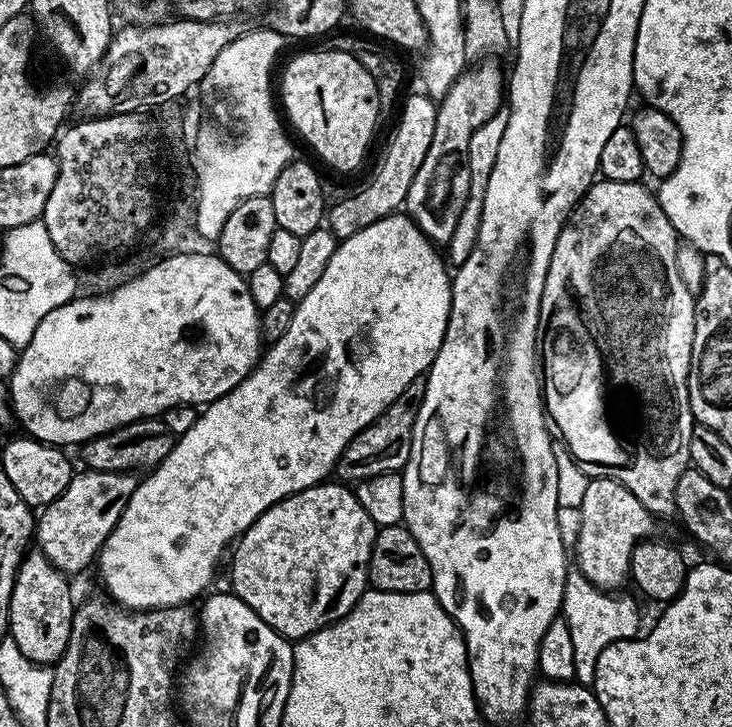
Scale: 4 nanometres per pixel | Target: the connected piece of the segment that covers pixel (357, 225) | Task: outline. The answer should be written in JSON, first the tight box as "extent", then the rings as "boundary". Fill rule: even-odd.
{"extent":[326,94,437,241],"boundary":[[[419,94],[412,96],[399,109],[400,121],[396,124],[396,133],[392,136],[392,141],[388,144],[388,149],[384,152],[384,157],[380,160],[380,165],[376,168],[376,173],[372,176],[372,181],[365,186],[361,192],[356,192],[353,196],[348,196],[345,200],[340,200],[336,205],[329,207],[326,212],[326,227],[329,228],[337,241],[350,238],[350,234],[358,234],[358,230],[366,230],[374,222],[382,218],[399,213],[404,208],[404,199],[410,190],[410,182],[414,182],[414,174],[418,174],[418,166],[422,166],[422,158],[426,158],[426,150],[430,150],[430,138],[434,138],[434,122],[436,121],[437,105],[431,96]]]}

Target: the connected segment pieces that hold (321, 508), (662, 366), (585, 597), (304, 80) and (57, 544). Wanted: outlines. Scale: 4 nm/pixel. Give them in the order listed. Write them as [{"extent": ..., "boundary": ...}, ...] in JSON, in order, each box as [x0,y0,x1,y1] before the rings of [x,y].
[{"extent":[230,482,378,642],"boundary":[[[340,482],[332,483],[315,484],[270,506],[270,510],[262,513],[235,541],[231,553],[230,591],[242,598],[242,602],[246,602],[246,606],[250,606],[250,610],[254,610],[254,614],[266,622],[266,626],[285,636],[289,642],[303,640],[327,624],[341,620],[369,587],[368,563],[378,526],[370,514],[362,510],[362,502],[358,502],[351,487]]]},{"extent":[538,179,696,517],"boundary":[[[597,179],[588,187],[584,197],[578,201],[568,221],[554,242],[554,254],[550,254],[550,270],[546,270],[546,286],[542,286],[542,306],[538,318],[538,360],[542,365],[542,395],[544,410],[550,431],[572,455],[574,462],[589,478],[617,480],[653,517],[676,516],[674,492],[678,490],[678,478],[690,466],[690,434],[694,427],[692,407],[688,397],[688,375],[690,358],[694,346],[696,325],[696,296],[682,282],[675,264],[678,237],[670,218],[662,210],[657,193],[644,182],[614,182]]]},{"extent":[562,562,641,686],"boundary":[[[575,562],[569,563],[566,570],[562,618],[570,626],[570,639],[574,642],[575,681],[579,684],[590,686],[594,682],[598,654],[602,654],[606,646],[619,640],[637,639],[641,631],[640,612],[636,609],[635,602],[628,596],[620,595],[624,594],[613,594],[611,591],[595,588]]]},{"extent":[278,50,382,172],"boundary":[[[346,50],[340,52],[304,52],[296,56],[284,68],[284,81],[279,81],[278,92],[284,95],[282,108],[289,125],[300,131],[300,136],[329,164],[340,172],[352,172],[364,160],[368,143],[376,132],[376,119],[382,116],[378,102],[378,90],[374,78]]]},{"extent":[34,471,138,574],"boundary":[[[77,471],[73,475],[70,486],[66,486],[66,490],[62,490],[62,494],[54,498],[54,502],[50,502],[42,509],[36,521],[34,540],[38,550],[46,554],[52,565],[65,574],[84,572],[91,564],[93,567],[97,563],[106,538],[110,538],[114,526],[118,526],[118,520],[122,518],[122,512],[126,510],[138,483],[137,477],[130,472],[83,471]]]}]

